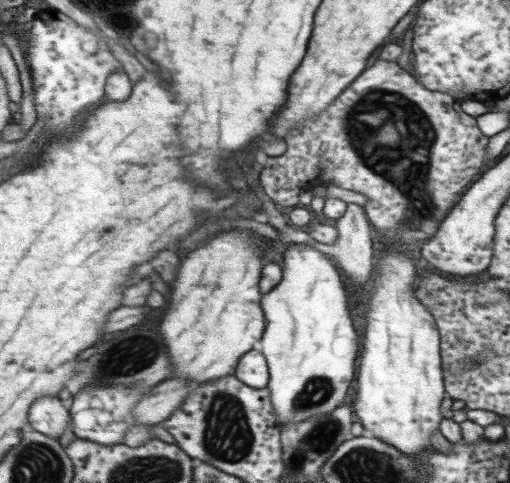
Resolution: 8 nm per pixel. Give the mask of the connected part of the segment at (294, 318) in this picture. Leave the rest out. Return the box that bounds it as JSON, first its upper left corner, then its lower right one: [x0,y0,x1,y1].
[257,243,358,430]

